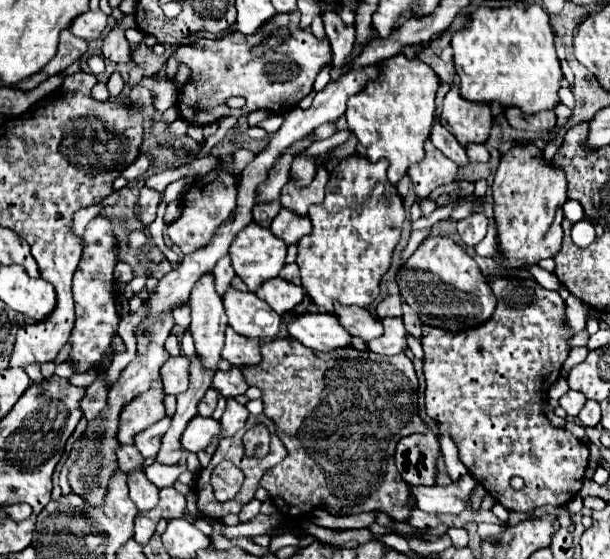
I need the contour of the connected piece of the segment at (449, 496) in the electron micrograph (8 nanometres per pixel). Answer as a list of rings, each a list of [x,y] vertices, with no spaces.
[[[467,473],[457,483],[451,483],[447,487],[411,487],[411,493],[417,497],[419,509],[425,513],[453,513],[459,515],[463,509],[467,509],[469,491],[475,487],[474,477]]]

